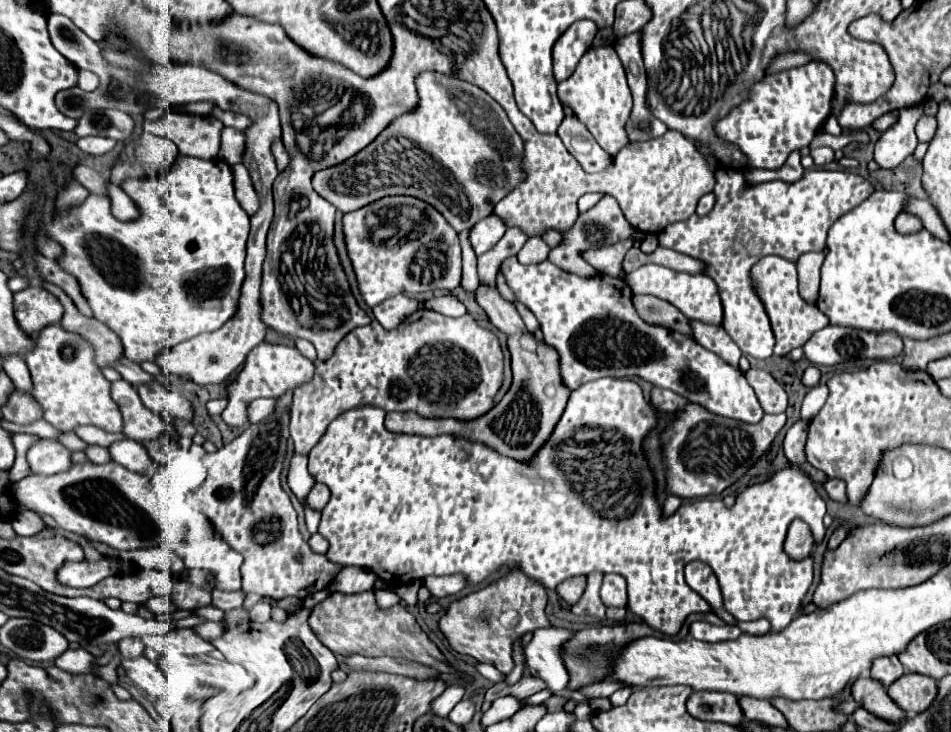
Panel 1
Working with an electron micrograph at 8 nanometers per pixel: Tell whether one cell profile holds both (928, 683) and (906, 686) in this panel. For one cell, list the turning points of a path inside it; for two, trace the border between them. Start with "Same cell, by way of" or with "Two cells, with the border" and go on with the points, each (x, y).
Same cell, by way of (917, 687)

